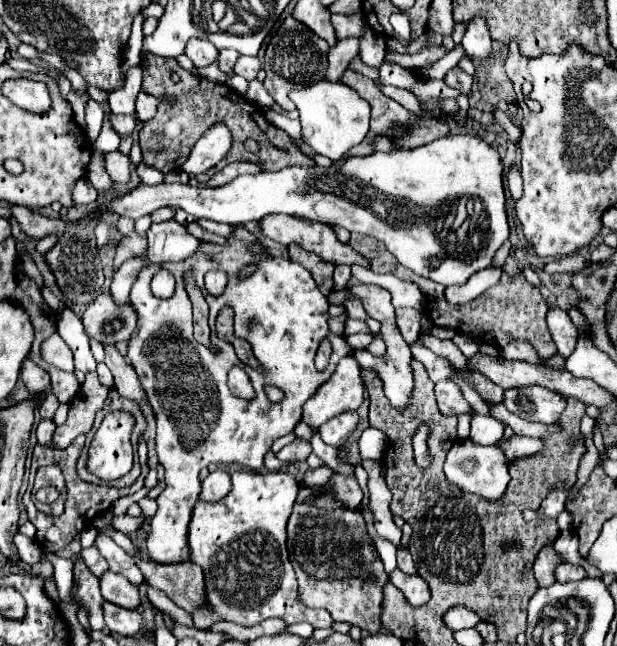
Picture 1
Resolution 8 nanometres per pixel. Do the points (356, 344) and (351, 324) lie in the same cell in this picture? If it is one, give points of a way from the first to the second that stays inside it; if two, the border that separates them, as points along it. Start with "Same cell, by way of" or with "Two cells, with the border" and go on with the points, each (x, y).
Two cells, with the border (344, 336), (351, 336), (351, 334), (361, 333), (370, 334), (370, 336), (372, 336), (373, 338)

